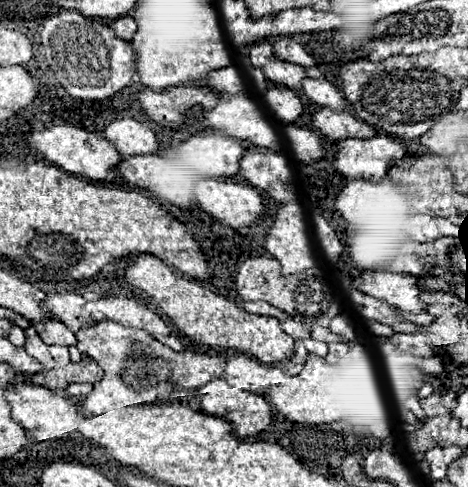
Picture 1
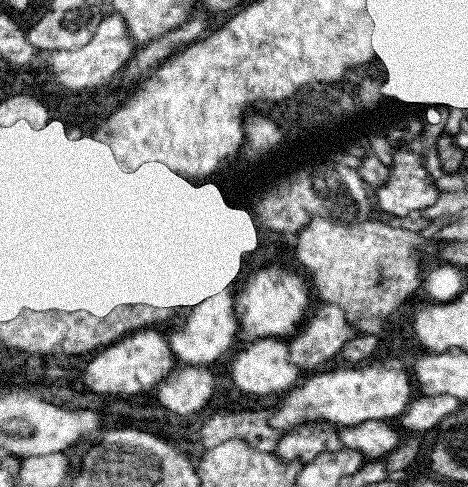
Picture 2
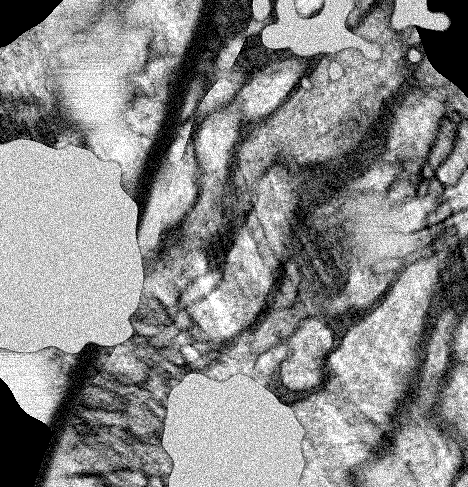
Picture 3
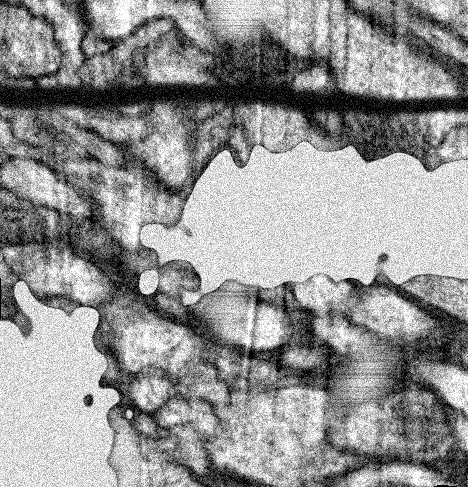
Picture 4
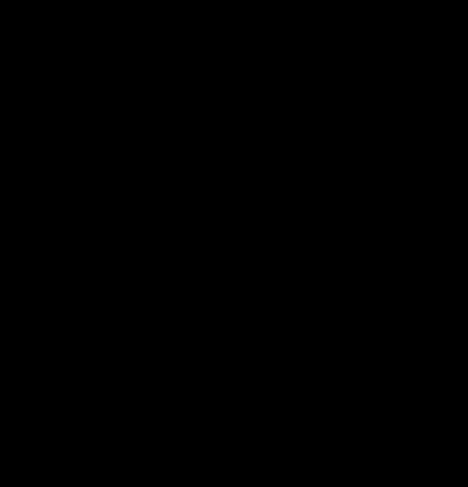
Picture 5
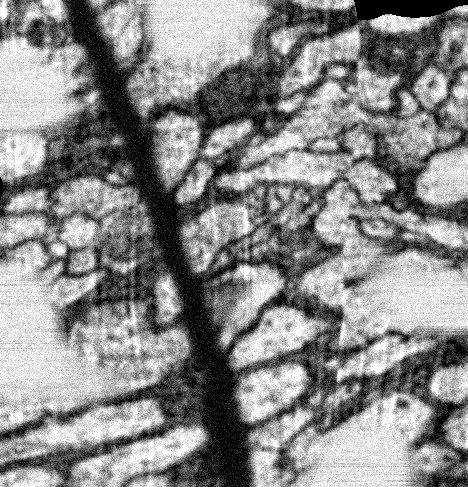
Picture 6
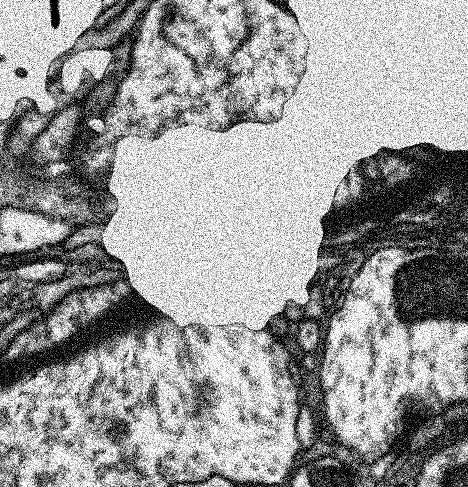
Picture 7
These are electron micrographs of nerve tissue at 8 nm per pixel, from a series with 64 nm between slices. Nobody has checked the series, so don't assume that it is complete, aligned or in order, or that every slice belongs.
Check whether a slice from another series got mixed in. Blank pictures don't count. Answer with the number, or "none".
7

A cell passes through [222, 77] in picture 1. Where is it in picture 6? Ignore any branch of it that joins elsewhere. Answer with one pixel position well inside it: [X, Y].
[311, 445]

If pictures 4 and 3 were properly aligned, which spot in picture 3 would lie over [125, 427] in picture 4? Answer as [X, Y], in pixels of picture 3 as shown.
[55, 88]

